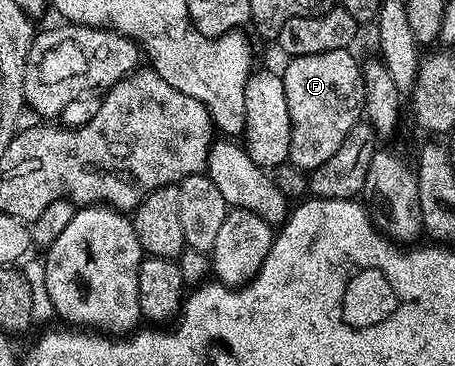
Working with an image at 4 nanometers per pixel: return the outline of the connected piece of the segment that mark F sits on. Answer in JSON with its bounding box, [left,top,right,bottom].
[281,48,366,170]

